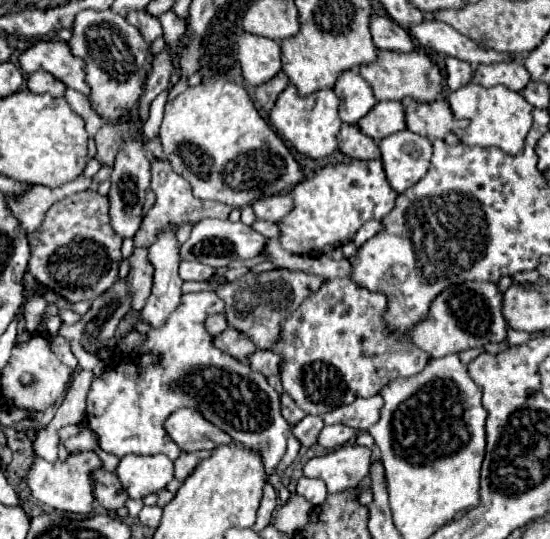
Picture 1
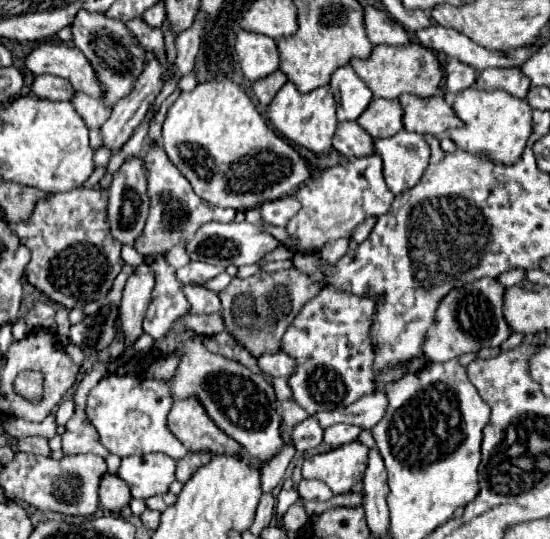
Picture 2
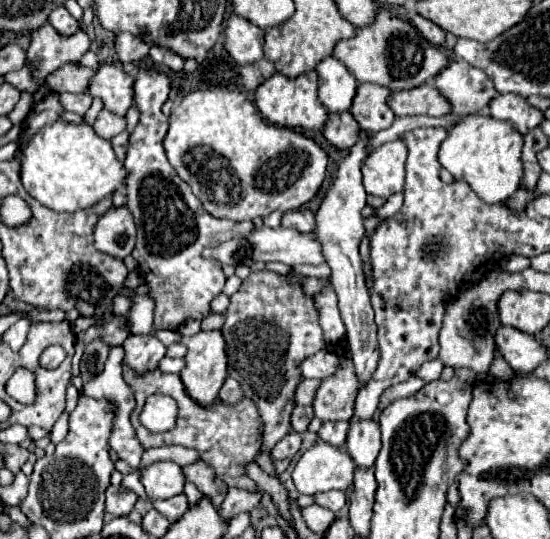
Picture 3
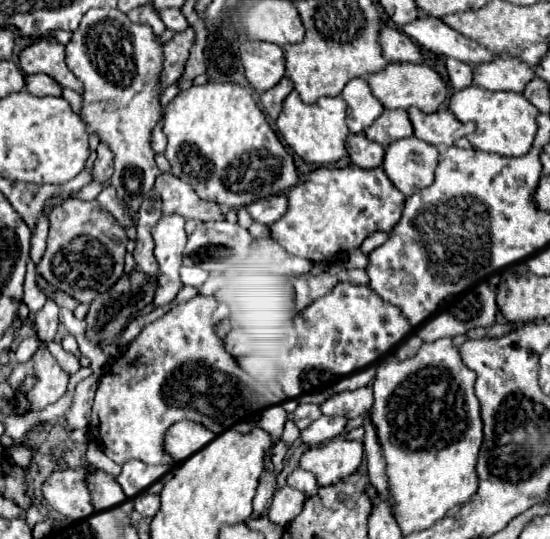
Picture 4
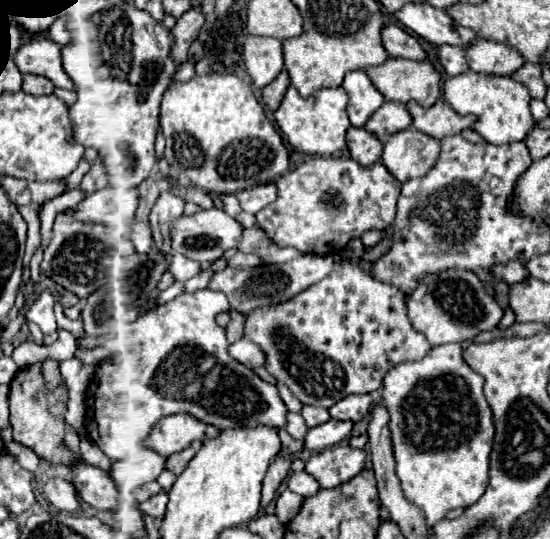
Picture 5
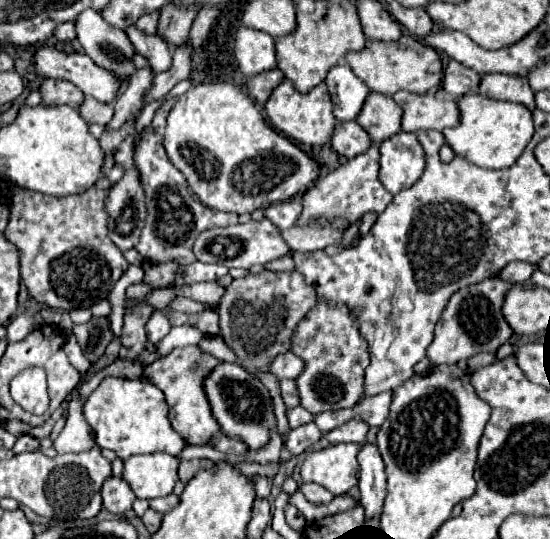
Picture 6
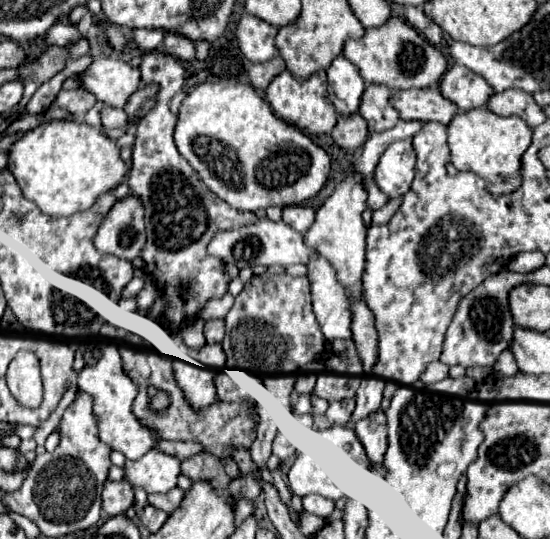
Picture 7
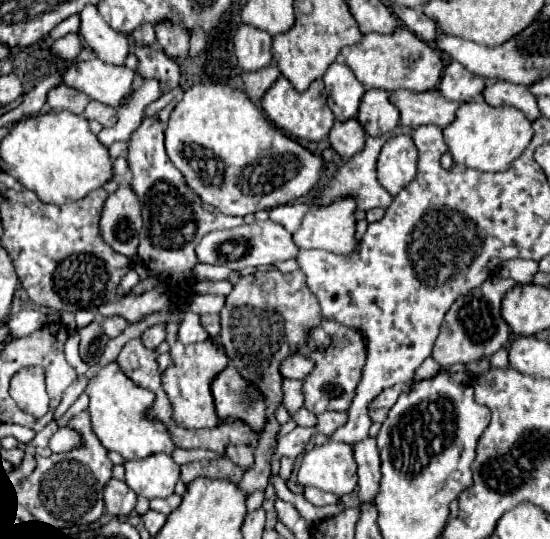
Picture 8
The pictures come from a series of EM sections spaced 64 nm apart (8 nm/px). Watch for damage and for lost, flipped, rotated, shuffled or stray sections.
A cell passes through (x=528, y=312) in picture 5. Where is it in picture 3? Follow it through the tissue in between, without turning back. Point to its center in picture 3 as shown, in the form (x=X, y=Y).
(x=526, y=311)

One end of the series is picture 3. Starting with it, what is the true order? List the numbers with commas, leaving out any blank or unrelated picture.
3, 7, 8, 6, 2, 1, 4, 5

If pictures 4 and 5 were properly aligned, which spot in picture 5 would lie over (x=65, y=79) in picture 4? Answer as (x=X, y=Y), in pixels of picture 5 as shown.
(x=64, y=81)

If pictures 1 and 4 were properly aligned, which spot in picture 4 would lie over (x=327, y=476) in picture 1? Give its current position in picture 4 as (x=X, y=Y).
(x=321, y=468)

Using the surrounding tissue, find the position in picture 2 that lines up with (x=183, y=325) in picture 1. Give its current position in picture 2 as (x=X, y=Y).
(x=183, y=325)

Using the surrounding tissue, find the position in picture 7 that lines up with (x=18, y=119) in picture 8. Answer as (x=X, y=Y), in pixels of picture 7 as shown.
(x=20, y=121)

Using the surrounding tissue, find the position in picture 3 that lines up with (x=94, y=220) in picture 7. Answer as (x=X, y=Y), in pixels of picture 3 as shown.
(x=91, y=216)

